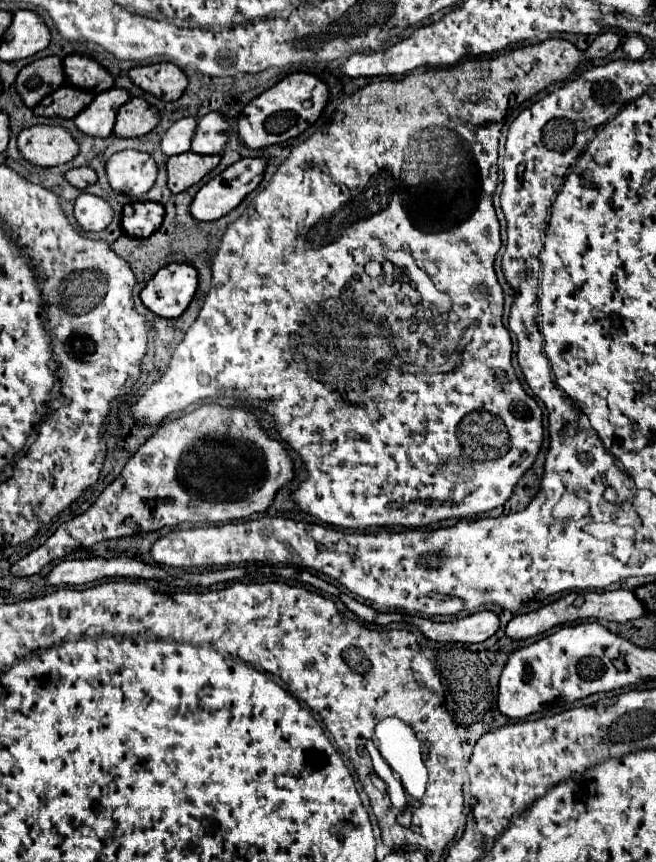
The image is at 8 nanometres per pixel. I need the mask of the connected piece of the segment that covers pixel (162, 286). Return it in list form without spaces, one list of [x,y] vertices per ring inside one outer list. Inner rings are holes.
[[[172,263],[162,267],[140,293],[142,303],[160,317],[176,319],[184,313],[198,287],[198,273],[192,265]]]

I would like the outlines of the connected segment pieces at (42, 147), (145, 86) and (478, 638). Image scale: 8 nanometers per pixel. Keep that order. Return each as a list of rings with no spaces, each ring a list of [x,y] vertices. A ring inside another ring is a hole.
[[[34,125],[18,135],[18,149],[26,161],[38,167],[56,167],[74,159],[78,145],[72,135],[54,125]]]
[[[172,63],[134,67],[128,71],[128,77],[142,91],[152,93],[162,101],[176,101],[188,85],[186,75]]]
[[[480,611],[448,623],[434,623],[416,617],[416,627],[424,633],[424,637],[432,641],[448,641],[448,643],[482,643],[498,631],[498,625],[500,619],[492,611]]]

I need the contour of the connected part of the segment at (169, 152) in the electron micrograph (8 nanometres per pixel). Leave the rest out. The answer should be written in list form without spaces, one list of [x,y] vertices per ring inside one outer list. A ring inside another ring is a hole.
[[[184,117],[184,119],[176,121],[164,133],[164,137],[160,141],[160,151],[166,157],[172,157],[172,155],[180,155],[180,153],[190,151],[190,141],[192,141],[194,129],[196,129],[196,119],[194,117]]]

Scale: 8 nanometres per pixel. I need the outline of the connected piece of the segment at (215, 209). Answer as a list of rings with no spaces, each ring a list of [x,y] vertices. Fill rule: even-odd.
[[[242,159],[234,165],[230,165],[228,169],[224,169],[220,175],[216,175],[214,179],[210,179],[192,199],[190,203],[190,215],[194,215],[194,219],[198,221],[214,221],[220,219],[222,215],[226,215],[228,211],[232,211],[234,207],[238,207],[238,203],[258,187],[258,183],[262,181],[262,173],[264,173],[266,161],[264,159]]]

